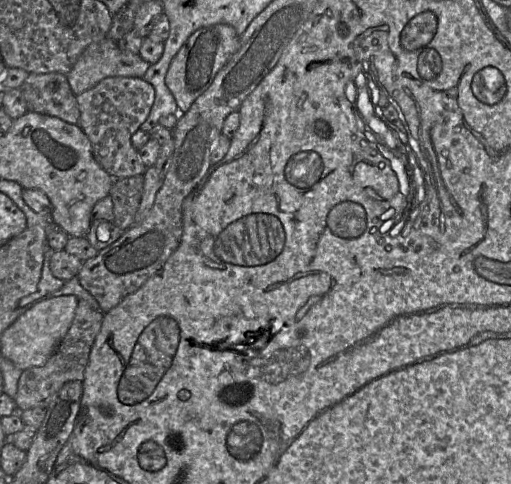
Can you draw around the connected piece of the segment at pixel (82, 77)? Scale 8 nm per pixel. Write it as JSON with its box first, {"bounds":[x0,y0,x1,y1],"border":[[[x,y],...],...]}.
{"bounds":[66,37,149,95],"border":[[[105,37],[90,44],[66,76],[73,93],[79,95],[108,77],[142,78],[149,66],[139,54],[123,51]]]}

